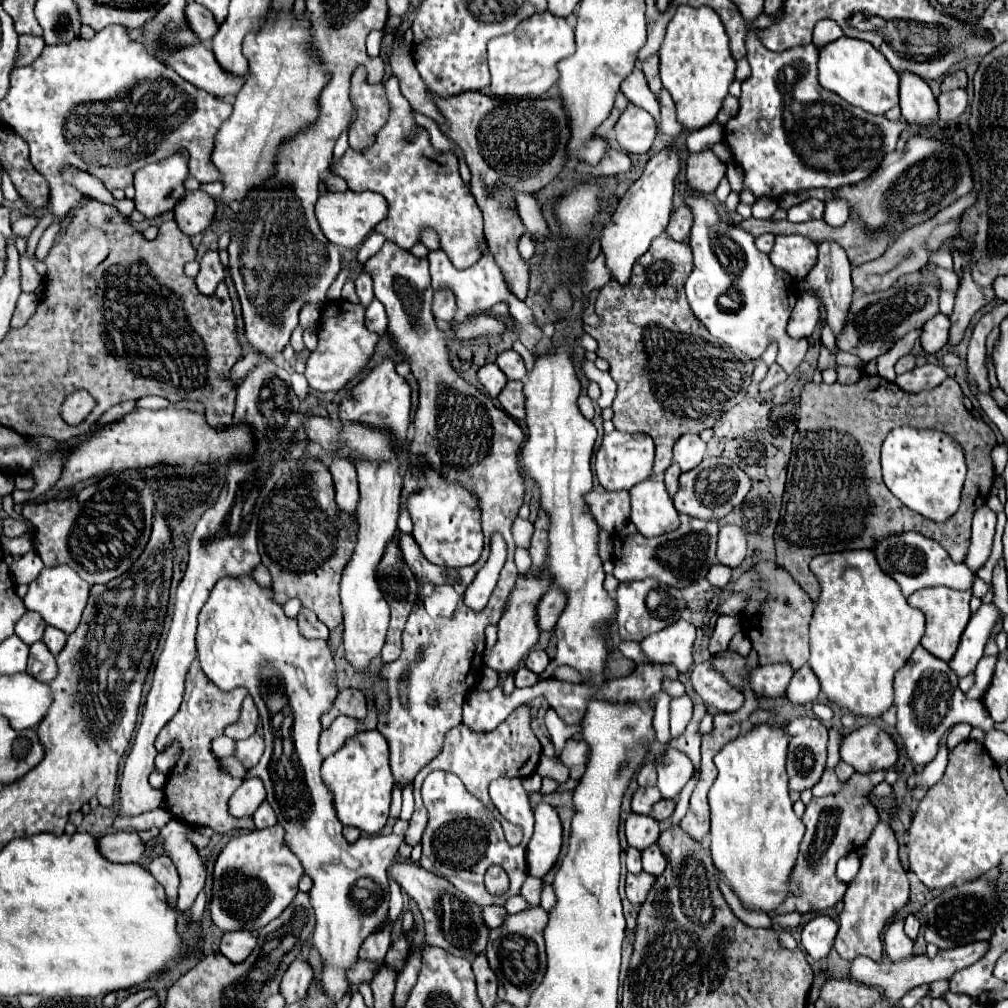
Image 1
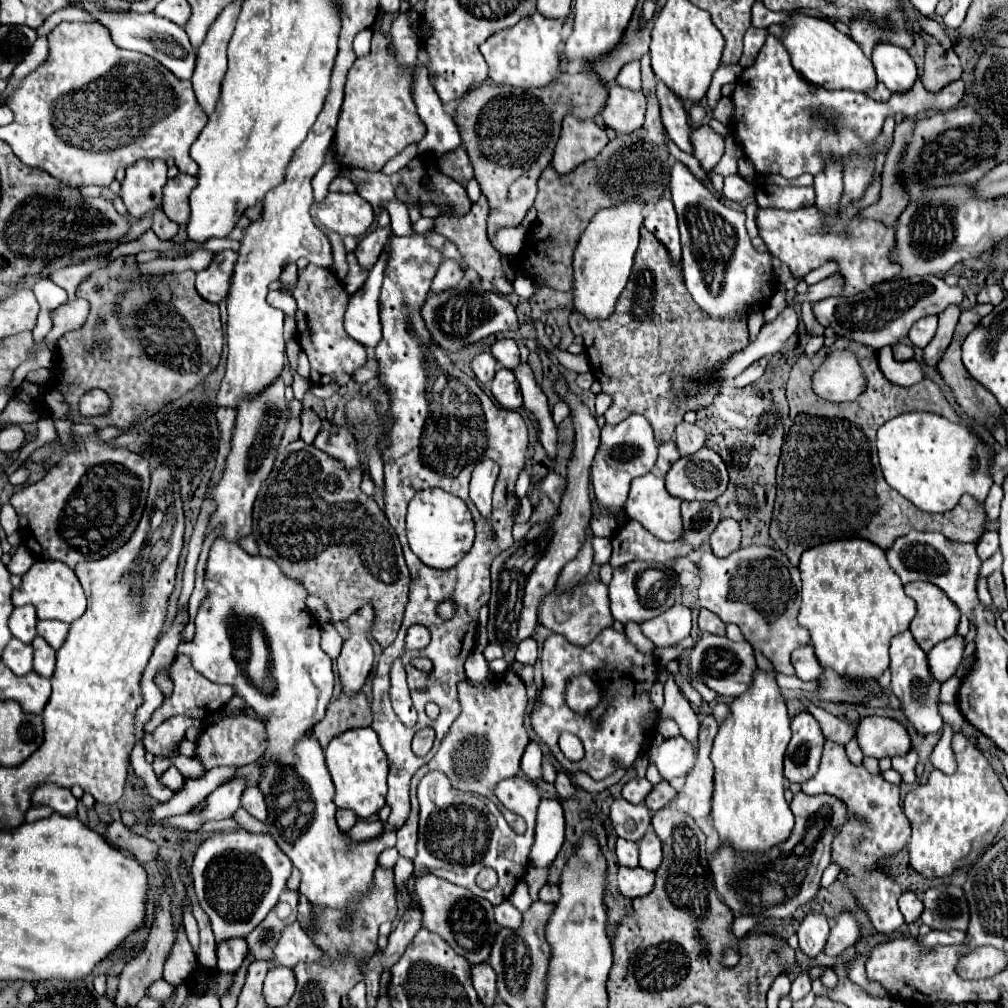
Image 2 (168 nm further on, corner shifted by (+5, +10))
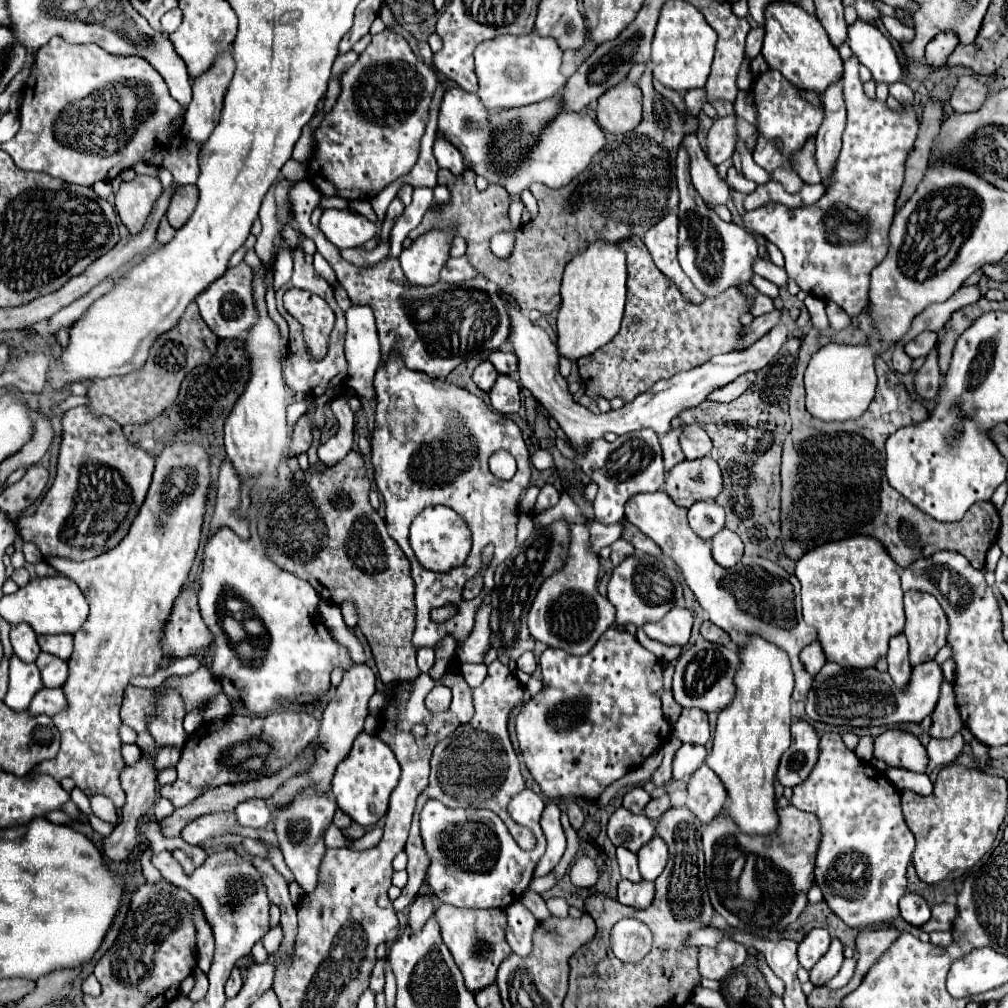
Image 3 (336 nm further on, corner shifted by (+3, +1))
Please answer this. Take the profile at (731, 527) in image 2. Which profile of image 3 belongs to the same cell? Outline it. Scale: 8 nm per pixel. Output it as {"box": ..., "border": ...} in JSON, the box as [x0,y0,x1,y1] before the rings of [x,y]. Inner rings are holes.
{"box":[712,529,744,567],"border":[[[722,529],[712,537],[712,557],[722,567],[734,567],[744,553],[744,545],[734,531]]]}

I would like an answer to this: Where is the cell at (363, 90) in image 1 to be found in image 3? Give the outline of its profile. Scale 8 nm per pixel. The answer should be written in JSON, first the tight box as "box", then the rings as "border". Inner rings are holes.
{"box":[308,29,436,201],"border":[[[384,29],[372,37],[372,43],[364,53],[360,53],[358,61],[342,73],[340,83],[342,89],[332,111],[324,115],[314,131],[316,147],[308,161],[308,179],[312,185],[320,185],[318,191],[322,195],[338,195],[348,201],[368,201],[414,167],[420,151],[420,139],[430,119],[430,101],[436,91],[436,75],[412,53],[402,35]]]}

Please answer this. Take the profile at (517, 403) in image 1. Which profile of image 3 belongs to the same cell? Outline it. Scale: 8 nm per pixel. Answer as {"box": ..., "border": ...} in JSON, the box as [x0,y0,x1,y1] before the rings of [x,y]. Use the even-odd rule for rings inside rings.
{"box":[490,375,520,413],"border":[[[498,375],[494,387],[490,389],[490,401],[492,407],[498,413],[518,413],[520,409],[520,387],[510,375]]]}

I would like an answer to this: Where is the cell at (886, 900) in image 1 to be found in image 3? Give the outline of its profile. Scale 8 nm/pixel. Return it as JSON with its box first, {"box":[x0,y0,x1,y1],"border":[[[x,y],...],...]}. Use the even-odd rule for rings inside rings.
{"box":[810,939,844,987],"border":[[[832,939],[828,953],[814,965],[814,969],[810,969],[810,981],[812,981],[816,987],[824,985],[826,981],[830,981],[830,979],[840,971],[840,965],[842,965],[842,961],[844,961],[844,957],[842,957],[842,947],[844,947],[844,945],[842,945],[838,939]]]}

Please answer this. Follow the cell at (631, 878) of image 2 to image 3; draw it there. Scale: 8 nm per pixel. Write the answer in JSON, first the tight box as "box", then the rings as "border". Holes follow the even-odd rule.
{"box":[616,879,654,909],"border":[[[624,879],[618,883],[618,897],[616,899],[622,905],[628,905],[634,909],[644,909],[654,899],[654,883],[650,883],[650,881],[632,883],[632,881]]]}

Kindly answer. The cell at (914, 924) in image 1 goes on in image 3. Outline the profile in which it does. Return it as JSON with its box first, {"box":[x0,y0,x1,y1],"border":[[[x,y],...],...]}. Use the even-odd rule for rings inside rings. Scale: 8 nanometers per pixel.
{"box":[900,893,930,927],"border":[[[906,893],[900,899],[900,915],[906,923],[920,927],[930,919],[930,907],[924,901],[924,897],[920,897],[916,893]]]}

